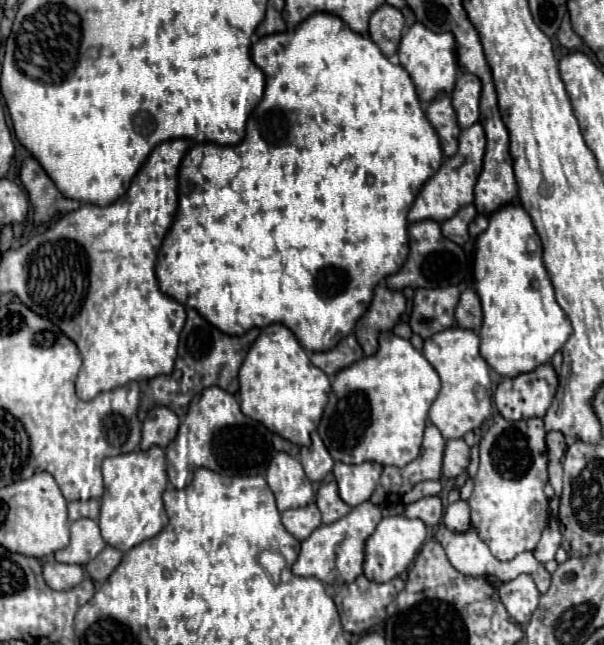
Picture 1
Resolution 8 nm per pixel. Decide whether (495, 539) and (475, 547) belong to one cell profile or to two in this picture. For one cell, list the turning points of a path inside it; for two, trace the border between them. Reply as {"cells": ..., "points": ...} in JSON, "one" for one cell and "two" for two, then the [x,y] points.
{"cells":"two","points":[[471,525],[475,526],[481,540],[487,544],[491,554],[501,562],[511,561],[515,556],[521,555],[526,551],[533,551]]}

